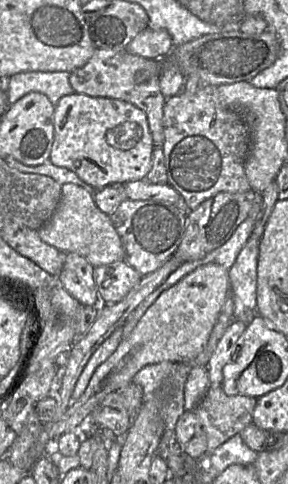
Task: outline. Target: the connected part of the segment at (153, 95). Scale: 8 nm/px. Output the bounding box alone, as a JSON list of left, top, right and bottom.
[69,49,166,147]

